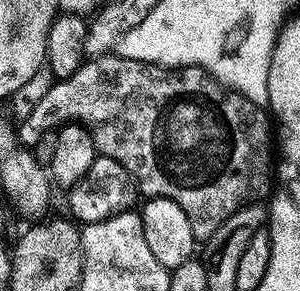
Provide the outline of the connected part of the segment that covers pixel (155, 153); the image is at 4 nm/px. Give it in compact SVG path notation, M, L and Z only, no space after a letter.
M108 54L84 59L83 65L72 76L64 80L55 80L52 85L52 88L44 90L43 97L28 110L23 125L21 123L18 125L19 139L24 142L35 142L48 135L52 130L62 128L64 124L79 123L93 138L96 153L121 162L121 166L125 166L125 170L129 170L129 174L135 179L136 189L144 197L169 198L173 202L177 202L177 206L181 206L181 210L185 210L185 214L189 218L189 226L193 226L196 241L206 242L215 233L217 226L221 226L221 222L225 222L225 218L232 216L237 209L245 204L262 201L264 199L262 196L266 197L272 191L273 124L268 113L260 105L249 102L249 98L245 98L240 92L233 92L224 84L217 83L202 68L160 68L158 64L146 64L140 60L130 60L118 54Z

